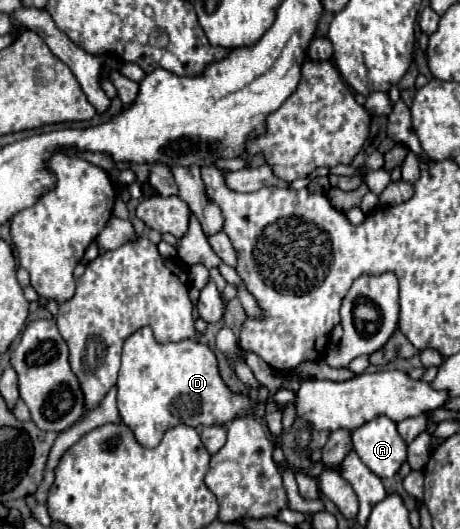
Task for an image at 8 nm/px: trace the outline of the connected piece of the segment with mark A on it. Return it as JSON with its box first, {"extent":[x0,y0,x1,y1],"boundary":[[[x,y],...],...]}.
{"extent":[352,416,406,478],"boundary":[[[378,416],[378,418],[366,422],[364,426],[356,428],[352,432],[352,444],[354,444],[354,450],[360,456],[360,460],[380,478],[392,478],[400,470],[402,462],[406,460],[406,444],[400,438],[400,434],[396,432],[396,424],[386,416]]]}

